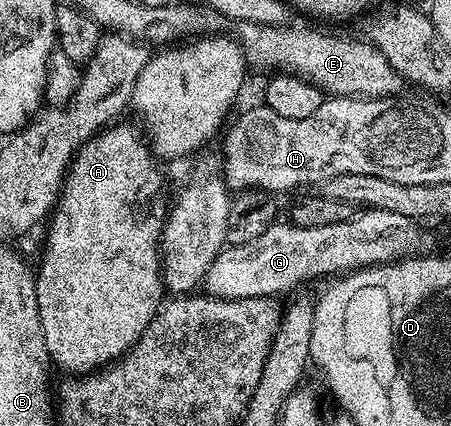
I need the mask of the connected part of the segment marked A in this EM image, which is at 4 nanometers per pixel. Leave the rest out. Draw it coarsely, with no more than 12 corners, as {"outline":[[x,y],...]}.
{"outline":[[137,128],[78,148],[36,303],[93,373],[164,304],[162,169]]}

